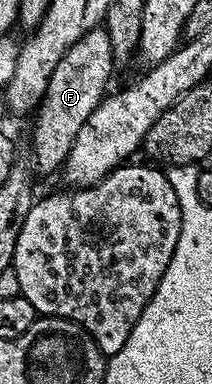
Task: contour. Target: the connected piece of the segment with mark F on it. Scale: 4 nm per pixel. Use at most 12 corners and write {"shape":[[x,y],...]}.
{"shape":[[102,26],[60,58],[33,117],[35,169],[65,165],[107,95]]}

